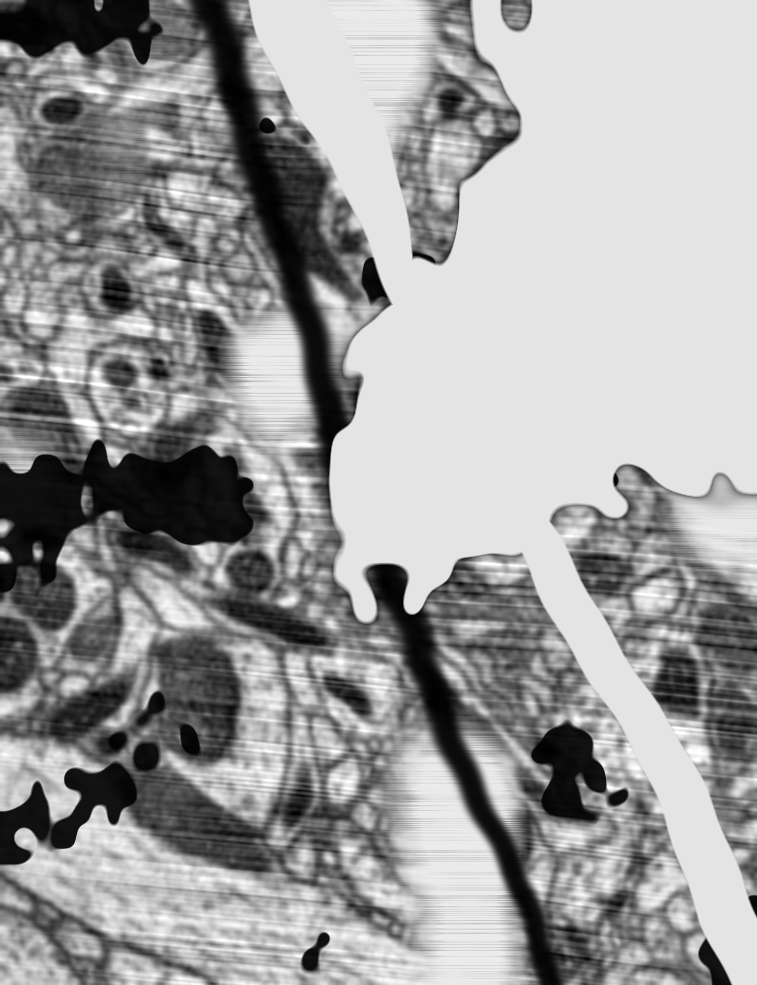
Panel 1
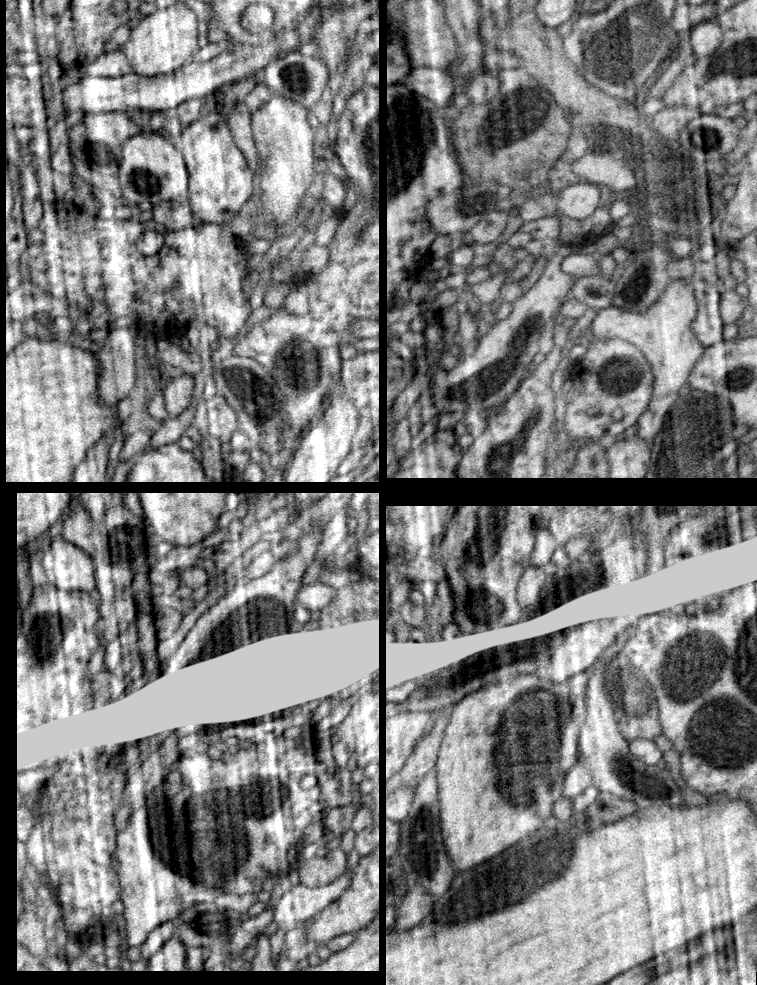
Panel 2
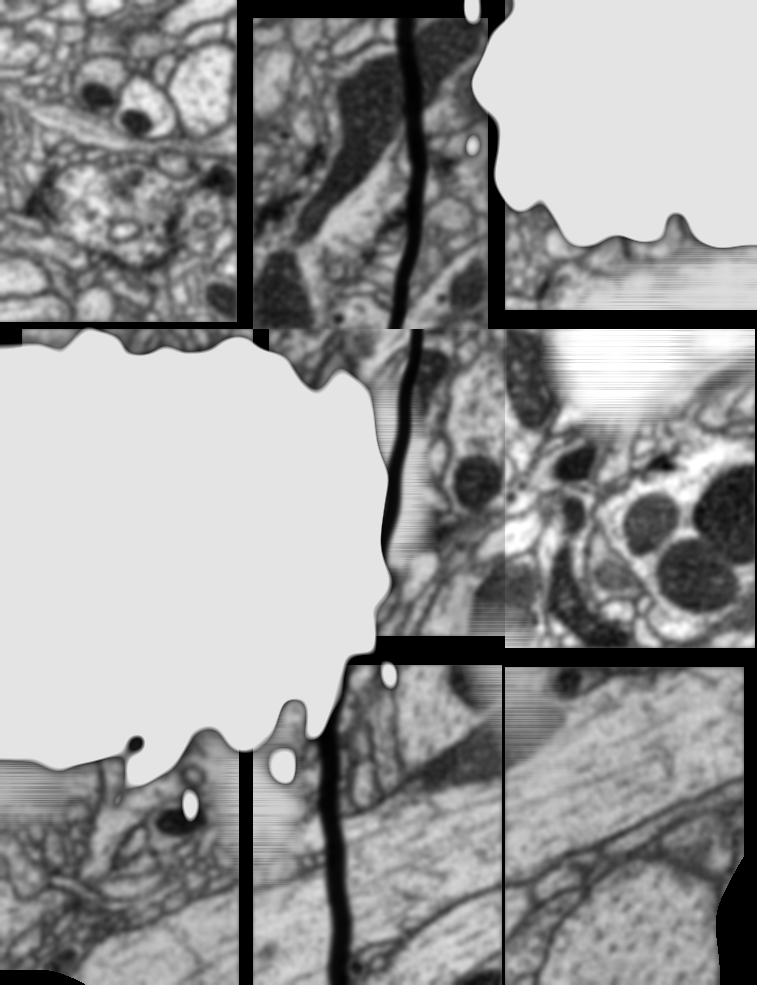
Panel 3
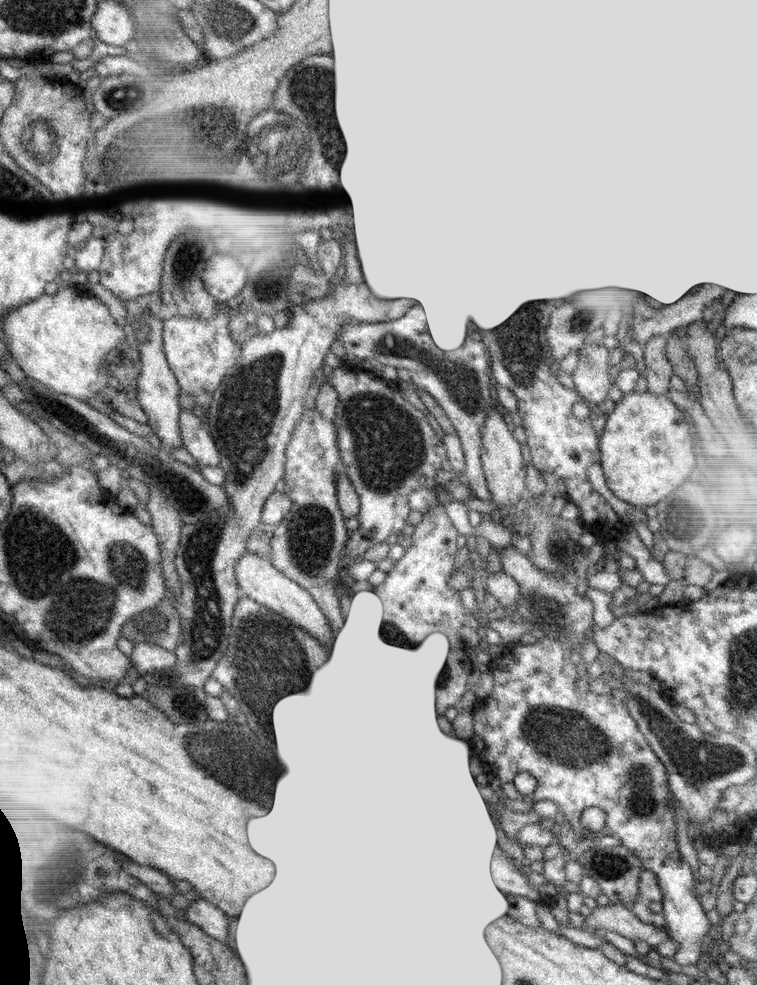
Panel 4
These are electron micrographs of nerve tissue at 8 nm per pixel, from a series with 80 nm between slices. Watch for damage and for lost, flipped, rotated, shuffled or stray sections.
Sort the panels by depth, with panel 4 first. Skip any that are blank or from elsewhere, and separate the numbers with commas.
4, 3, 1, 2

